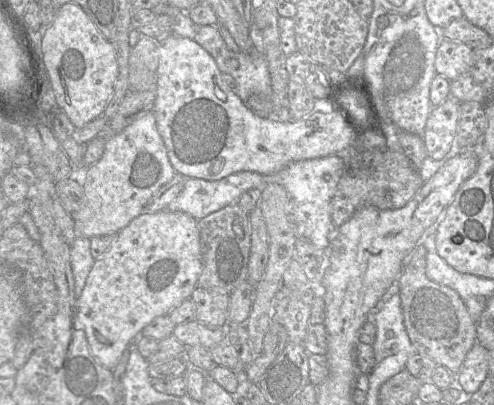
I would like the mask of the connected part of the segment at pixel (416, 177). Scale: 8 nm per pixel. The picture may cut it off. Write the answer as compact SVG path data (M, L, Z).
M384 151L383 160L375 169L349 169L340 177L330 203L332 222L340 227L363 206L381 210L402 208L423 184L419 169L403 151Z

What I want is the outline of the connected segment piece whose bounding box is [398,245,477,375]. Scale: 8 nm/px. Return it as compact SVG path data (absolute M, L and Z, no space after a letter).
M420 246L398 279L403 323L416 353L431 358L437 365L442 365L457 375L467 353L477 342L476 322L455 290L427 277L426 255L425 246Z

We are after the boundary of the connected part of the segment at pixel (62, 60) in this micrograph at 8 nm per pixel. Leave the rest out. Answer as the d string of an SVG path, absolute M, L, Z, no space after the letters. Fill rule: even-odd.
M68 2L59 8L42 37L41 50L56 103L74 127L81 128L102 116L118 76L116 53L78 4Z

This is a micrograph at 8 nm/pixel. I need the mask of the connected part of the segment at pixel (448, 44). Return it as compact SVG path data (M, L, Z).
M444 39L439 43L435 68L451 82L460 78L471 67L474 50L460 41Z

